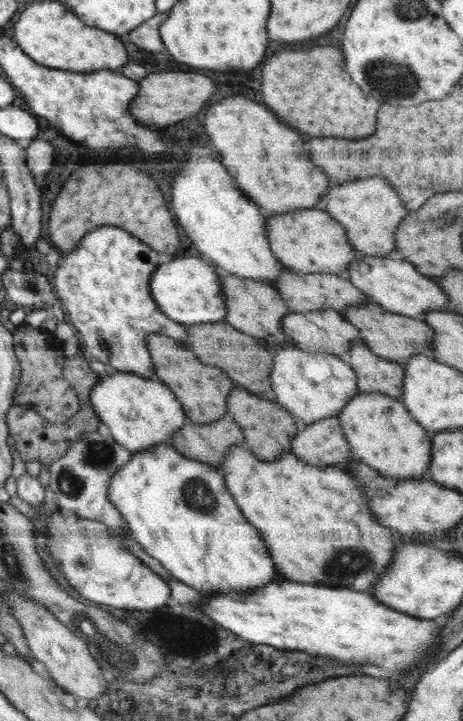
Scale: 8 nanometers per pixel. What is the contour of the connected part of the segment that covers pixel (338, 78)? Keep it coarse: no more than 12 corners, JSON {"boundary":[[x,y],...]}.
{"boundary":[[338,48],[282,50],[264,104],[322,138],[374,132],[380,102]]}

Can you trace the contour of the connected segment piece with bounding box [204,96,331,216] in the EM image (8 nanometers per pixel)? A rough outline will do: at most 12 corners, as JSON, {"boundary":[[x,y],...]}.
{"boundary":[[242,96],[204,110],[222,164],[262,215],[319,206],[304,140]]}

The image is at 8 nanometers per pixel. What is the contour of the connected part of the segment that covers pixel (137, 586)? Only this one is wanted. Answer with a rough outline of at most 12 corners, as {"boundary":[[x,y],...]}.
{"boundary":[[58,509],[48,545],[83,598],[160,608],[168,583],[104,523]]}

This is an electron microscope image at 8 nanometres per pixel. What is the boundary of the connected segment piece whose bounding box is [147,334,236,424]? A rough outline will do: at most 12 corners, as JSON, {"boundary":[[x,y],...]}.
{"boundary":[[147,334],[155,373],[187,421],[227,413],[236,384],[163,334]]}

